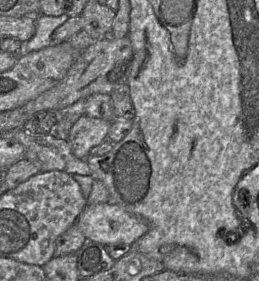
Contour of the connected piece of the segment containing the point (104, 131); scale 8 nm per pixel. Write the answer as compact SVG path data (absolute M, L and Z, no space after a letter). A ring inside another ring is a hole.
M82 115L70 130L68 142L73 154L79 159L86 159L93 147L108 139L111 122Z

